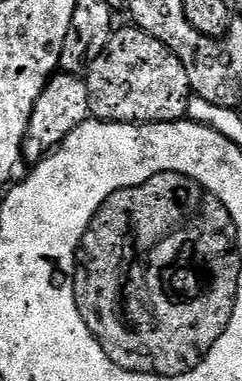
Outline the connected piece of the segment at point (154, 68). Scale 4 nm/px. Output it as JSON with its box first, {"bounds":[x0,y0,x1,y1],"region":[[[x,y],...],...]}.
{"bounds":[84,27,192,123],"region":[[[138,27],[115,30],[104,53],[84,76],[90,113],[103,123],[177,123],[187,118],[192,92],[186,64],[158,39]]]}

